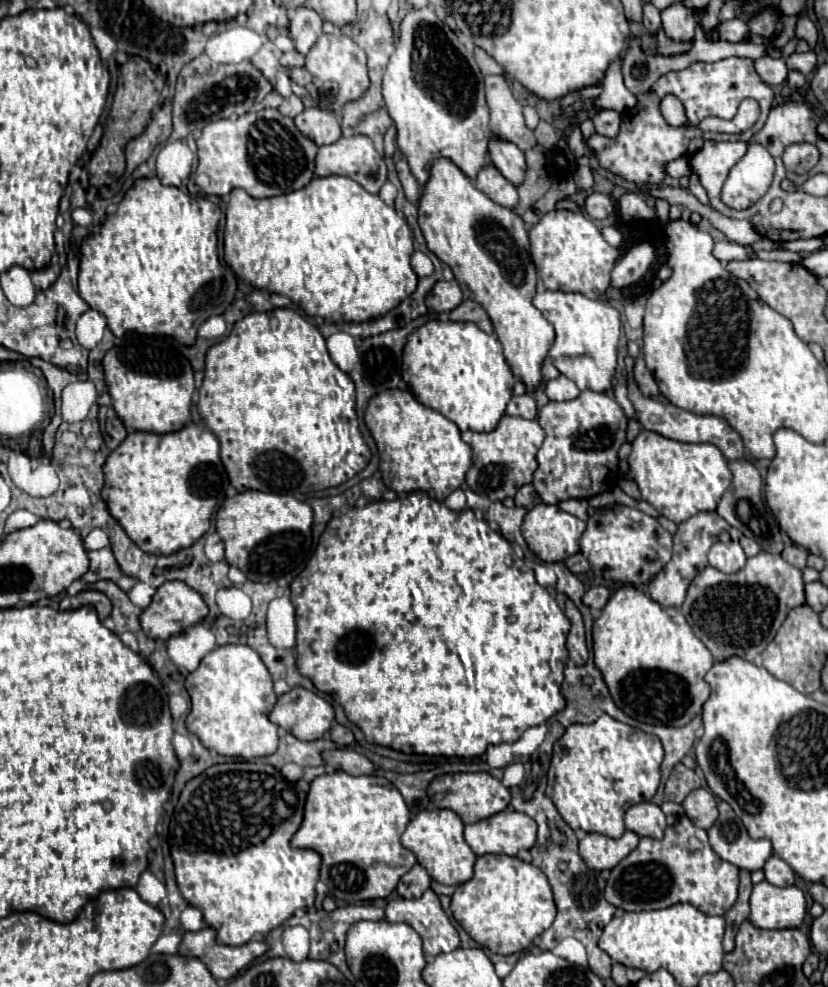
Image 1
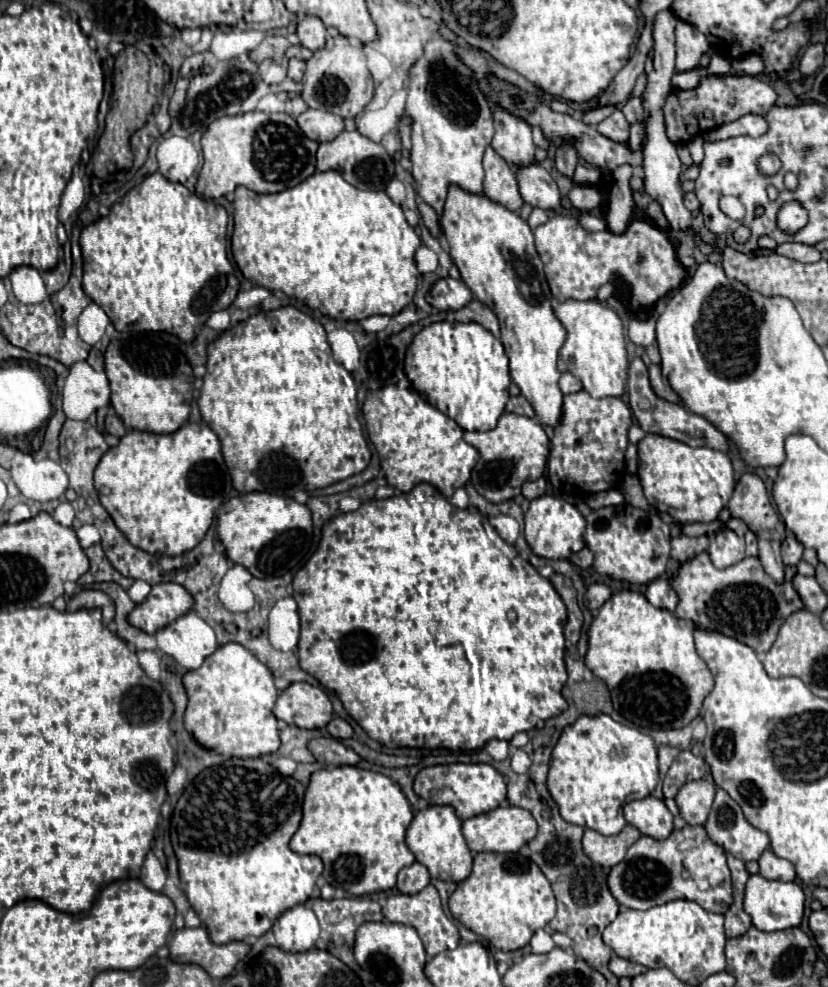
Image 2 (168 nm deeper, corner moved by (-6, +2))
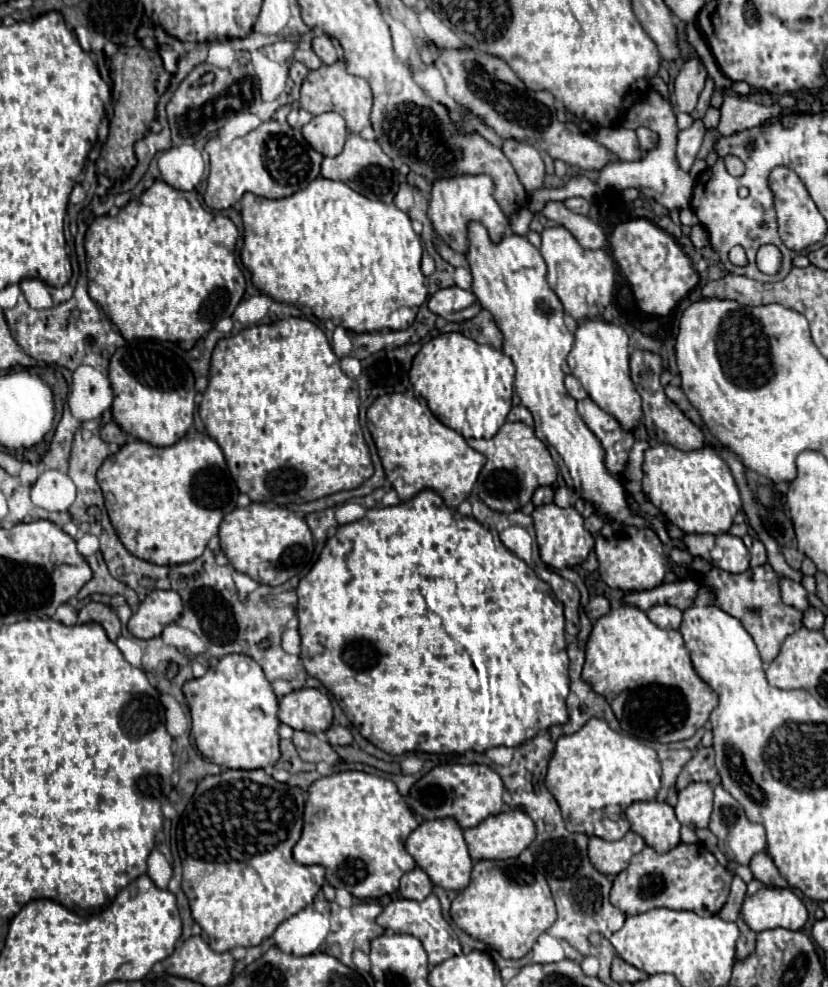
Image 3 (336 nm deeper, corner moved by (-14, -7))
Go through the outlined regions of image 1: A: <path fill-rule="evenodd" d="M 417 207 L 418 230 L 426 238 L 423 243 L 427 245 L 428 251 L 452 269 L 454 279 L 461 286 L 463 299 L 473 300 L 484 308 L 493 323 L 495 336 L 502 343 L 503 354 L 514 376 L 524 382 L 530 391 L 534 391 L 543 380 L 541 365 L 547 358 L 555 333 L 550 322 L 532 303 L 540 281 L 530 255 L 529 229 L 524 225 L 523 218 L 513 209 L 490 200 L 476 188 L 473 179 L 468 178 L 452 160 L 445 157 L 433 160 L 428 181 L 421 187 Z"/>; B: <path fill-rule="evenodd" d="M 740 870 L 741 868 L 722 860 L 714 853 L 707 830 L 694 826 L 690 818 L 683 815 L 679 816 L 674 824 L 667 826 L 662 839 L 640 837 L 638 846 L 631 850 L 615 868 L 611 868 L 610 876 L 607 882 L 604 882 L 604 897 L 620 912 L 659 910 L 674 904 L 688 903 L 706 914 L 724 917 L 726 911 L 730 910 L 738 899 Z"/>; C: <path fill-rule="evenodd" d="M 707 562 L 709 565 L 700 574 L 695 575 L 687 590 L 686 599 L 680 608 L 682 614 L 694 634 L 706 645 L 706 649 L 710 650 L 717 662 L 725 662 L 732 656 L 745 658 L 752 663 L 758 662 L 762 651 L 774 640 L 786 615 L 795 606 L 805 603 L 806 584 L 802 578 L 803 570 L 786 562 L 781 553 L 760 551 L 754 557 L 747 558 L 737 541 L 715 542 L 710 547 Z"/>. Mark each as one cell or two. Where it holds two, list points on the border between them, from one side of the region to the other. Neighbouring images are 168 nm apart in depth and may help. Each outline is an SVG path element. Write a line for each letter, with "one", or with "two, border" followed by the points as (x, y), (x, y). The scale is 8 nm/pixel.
A: one
B: one
C: two, border (747, 558), (741, 568), (733, 573), (723, 573), (708, 565)

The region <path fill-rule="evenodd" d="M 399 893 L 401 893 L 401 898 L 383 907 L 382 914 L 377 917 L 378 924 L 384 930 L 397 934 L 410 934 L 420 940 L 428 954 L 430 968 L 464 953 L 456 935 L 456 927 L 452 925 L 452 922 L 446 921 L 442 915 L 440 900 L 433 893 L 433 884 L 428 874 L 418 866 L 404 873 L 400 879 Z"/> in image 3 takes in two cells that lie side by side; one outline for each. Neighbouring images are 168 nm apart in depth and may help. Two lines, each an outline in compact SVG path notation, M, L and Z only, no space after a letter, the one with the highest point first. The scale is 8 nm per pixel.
M416 866L401 877L399 893L401 893L401 898L424 901L430 893L433 893L433 884L428 874Z
M430 893L424 901L413 901L406 898L399 898L391 901L383 907L382 914L377 917L377 922L384 930L397 934L410 934L420 940L426 954L430 968L447 961L455 955L464 953L458 935L456 935L456 927L452 922L446 921L442 915L440 900L434 893Z

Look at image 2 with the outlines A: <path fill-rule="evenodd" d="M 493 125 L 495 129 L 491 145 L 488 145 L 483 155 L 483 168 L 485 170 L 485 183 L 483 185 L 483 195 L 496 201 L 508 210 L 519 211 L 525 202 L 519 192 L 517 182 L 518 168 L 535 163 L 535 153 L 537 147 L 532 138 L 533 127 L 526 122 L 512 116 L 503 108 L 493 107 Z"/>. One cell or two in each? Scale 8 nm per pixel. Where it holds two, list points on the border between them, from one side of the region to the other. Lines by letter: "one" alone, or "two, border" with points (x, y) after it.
A: two, border (491, 144), (491, 147), (515, 170)

